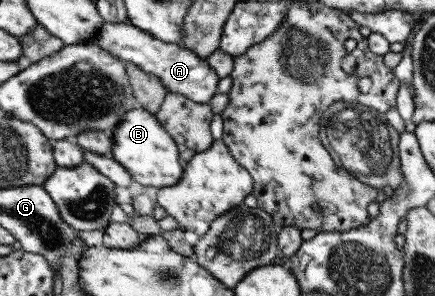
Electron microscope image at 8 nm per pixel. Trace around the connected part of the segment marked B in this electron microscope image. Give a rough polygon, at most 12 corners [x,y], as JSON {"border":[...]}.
{"border":[[137,106],[111,130],[110,158],[144,187],[181,178],[177,143]]}

